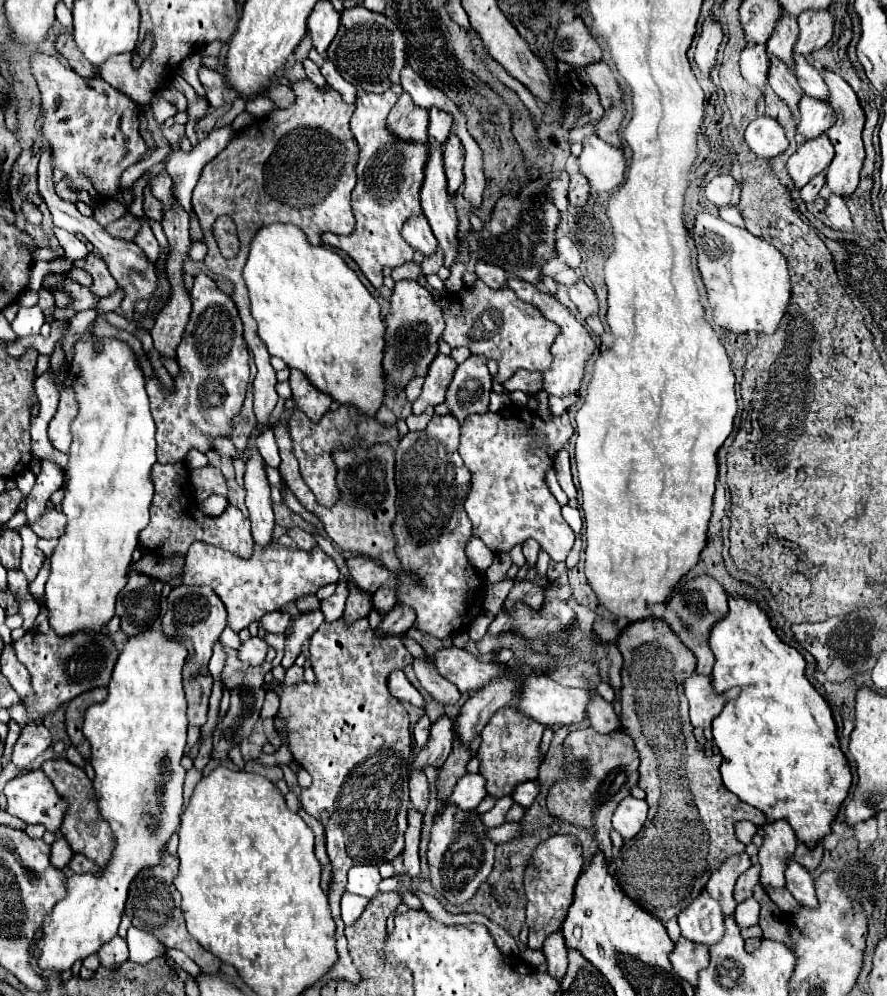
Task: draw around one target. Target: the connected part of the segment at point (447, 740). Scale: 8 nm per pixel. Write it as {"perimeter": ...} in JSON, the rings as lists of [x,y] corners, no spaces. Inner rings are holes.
{"perimeter":[[[441,715],[433,725],[431,725],[431,733],[429,733],[429,743],[425,747],[421,747],[421,751],[417,753],[413,767],[423,769],[427,765],[433,765],[435,769],[439,769],[447,755],[451,753],[451,745],[453,745],[453,721],[447,715]]]}

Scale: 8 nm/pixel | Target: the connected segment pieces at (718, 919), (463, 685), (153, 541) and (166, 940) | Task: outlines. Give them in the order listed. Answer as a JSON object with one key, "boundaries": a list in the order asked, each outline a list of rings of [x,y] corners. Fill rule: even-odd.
{"boundaries":[[[[703,889],[697,899],[685,909],[681,909],[679,927],[681,935],[693,943],[703,945],[715,945],[717,939],[723,937],[723,913],[715,899],[709,897],[709,893]]],[[[441,647],[433,655],[435,669],[449,679],[461,693],[473,693],[487,685],[491,679],[501,677],[507,667],[493,661],[481,661],[459,647]]],[[[155,463],[153,465],[153,501],[151,501],[151,521],[139,533],[139,543],[143,549],[159,555],[159,557],[173,557],[187,553],[189,545],[195,541],[207,541],[209,545],[221,547],[237,557],[249,559],[253,555],[253,537],[251,537],[251,523],[249,519],[235,507],[229,505],[221,515],[209,517],[205,515],[193,495],[185,495],[189,491],[189,469],[185,463]]],[[[161,847],[161,861],[153,867],[147,867],[145,871],[141,871],[137,875],[137,879],[133,879],[131,889],[129,889],[129,897],[125,903],[125,915],[129,915],[133,919],[133,927],[153,933],[167,949],[179,949],[185,955],[189,955],[203,969],[203,973],[215,973],[215,971],[219,971],[219,959],[215,955],[211,955],[209,951],[205,951],[187,933],[183,911],[179,907],[181,895],[173,885],[173,877],[177,875],[177,867],[179,867],[177,855],[171,855],[165,847]]]]}

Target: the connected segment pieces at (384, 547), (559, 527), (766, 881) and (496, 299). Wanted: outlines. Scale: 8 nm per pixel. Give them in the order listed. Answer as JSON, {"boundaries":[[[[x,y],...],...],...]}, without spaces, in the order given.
{"boundaries":[[[[281,423],[275,431],[275,439],[279,445],[279,453],[281,453],[281,465],[279,471],[285,479],[285,483],[289,485],[289,489],[295,493],[295,497],[311,511],[315,513],[323,525],[325,525],[325,533],[329,535],[331,541],[337,543],[339,549],[343,551],[353,551],[359,555],[369,555],[375,561],[381,561],[391,575],[399,577],[403,567],[395,555],[395,539],[393,539],[393,519],[395,519],[395,453],[391,451],[391,447],[387,443],[383,445],[375,445],[371,449],[351,449],[351,451],[337,451],[333,455],[335,463],[337,463],[337,483],[341,489],[341,499],[337,501],[337,505],[329,507],[321,507],[317,505],[313,493],[309,493],[309,487],[303,483],[301,475],[299,475],[299,465],[295,455],[291,453],[291,439],[287,433],[287,423]]],[[[513,403],[497,413],[469,415],[461,423],[459,453],[473,475],[465,511],[471,519],[473,535],[491,551],[511,551],[525,539],[535,539],[551,561],[565,561],[575,535],[561,517],[561,505],[551,495],[545,475],[553,467],[557,451],[569,443],[573,431],[571,425],[563,425],[555,415],[545,421],[535,411]]],[[[787,821],[763,825],[763,829],[767,831],[767,837],[763,839],[763,845],[759,849],[759,885],[763,887],[763,891],[781,889],[785,887],[785,869],[795,853],[797,839]]],[[[477,281],[475,287],[465,287],[451,297],[451,307],[443,313],[445,331],[443,339],[451,347],[469,347],[473,355],[485,355],[499,363],[499,373],[493,377],[497,383],[505,383],[517,369],[545,371],[551,367],[553,355],[549,351],[555,337],[561,333],[559,327],[545,319],[537,307],[523,303],[509,287],[497,291]]]]}

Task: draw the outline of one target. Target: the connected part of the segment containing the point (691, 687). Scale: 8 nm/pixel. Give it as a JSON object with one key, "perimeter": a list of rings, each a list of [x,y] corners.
{"perimeter":[[[691,675],[685,681],[685,695],[689,699],[691,725],[701,729],[711,729],[711,721],[723,711],[727,701],[739,697],[741,689],[732,688],[727,693],[713,691],[713,679],[705,675]]]}

